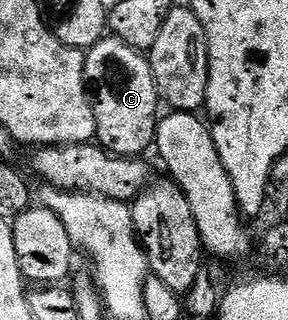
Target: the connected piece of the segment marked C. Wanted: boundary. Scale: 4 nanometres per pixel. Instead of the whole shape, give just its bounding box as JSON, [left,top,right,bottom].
[85,35,159,158]

